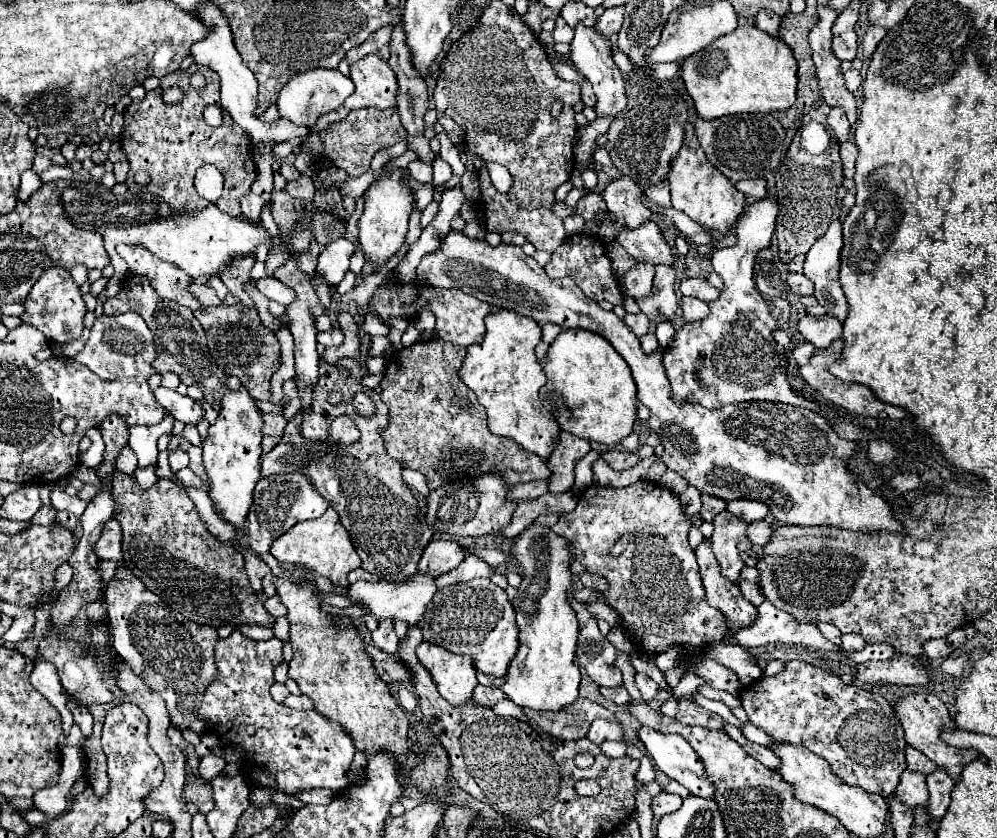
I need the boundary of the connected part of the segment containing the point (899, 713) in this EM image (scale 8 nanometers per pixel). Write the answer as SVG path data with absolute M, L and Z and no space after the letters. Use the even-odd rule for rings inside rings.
M909 694L909 696L901 698L893 708L895 708L895 716L897 716L899 722L903 724L907 744L913 746L913 748L917 748L919 752L923 752L923 754L925 754L929 760L933 760L937 766L945 768L945 772L947 772L955 782L959 780L961 770L963 770L969 762L973 762L973 760L977 760L977 758L981 756L981 754L979 754L977 750L973 750L973 748L969 748L969 750L953 748L953 746L949 746L949 744L941 738L941 734L943 734L945 730L955 730L957 726L955 726L955 722L953 722L953 718L949 716L949 710L945 708L945 704L943 704L935 694Z

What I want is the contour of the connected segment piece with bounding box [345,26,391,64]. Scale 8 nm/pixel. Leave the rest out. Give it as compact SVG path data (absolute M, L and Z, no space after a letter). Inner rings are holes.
M385 26L377 32L373 32L363 44L359 44L357 48L351 48L345 54L345 60L349 64L355 64L357 60L369 56L369 54L377 54L379 58L387 60L389 58L389 38L391 38L391 26Z

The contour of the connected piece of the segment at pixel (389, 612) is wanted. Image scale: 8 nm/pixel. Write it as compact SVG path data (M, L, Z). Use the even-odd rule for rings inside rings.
M415 574L413 582L401 582L401 586L393 586L393 582L355 582L349 584L347 598L357 604L363 614L371 614L377 622L387 618L399 618L403 622L419 622L421 614L425 614L425 606L431 602L435 588L435 578L425 578L425 574Z

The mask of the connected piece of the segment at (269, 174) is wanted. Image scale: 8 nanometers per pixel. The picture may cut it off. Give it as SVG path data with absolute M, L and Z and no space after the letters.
M255 142L255 148L261 152L261 158L256 163L257 167L257 180L251 187L251 192L259 194L264 197L265 200L270 200L271 191L273 189L273 172L271 150L269 150L269 142Z

